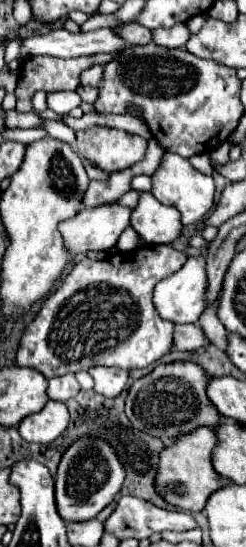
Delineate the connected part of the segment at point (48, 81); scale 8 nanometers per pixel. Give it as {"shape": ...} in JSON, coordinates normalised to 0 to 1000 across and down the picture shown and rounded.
{"shape":[[[398,97],[398,101],[358,101],[358,104],[301,104],[301,108],[252,108],[252,104],[114,104],[114,112],[89,112],[89,130],[65,152],[65,203],[81,207],[114,207],[130,203],[130,177],[146,166],[187,166],[187,170],[220,170],[220,166],[309,166],[309,159],[325,155],[325,137],[366,126],[374,119],[431,119],[447,115],[463,104],[431,101],[431,97]]]}

